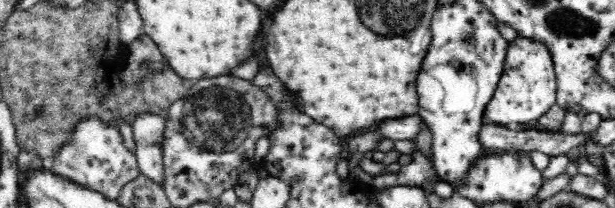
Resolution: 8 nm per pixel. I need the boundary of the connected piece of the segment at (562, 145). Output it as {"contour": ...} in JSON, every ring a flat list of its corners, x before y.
{"contour":[[485,121,479,131,479,142,482,147,494,150,541,151,545,155,554,156,567,154,577,145,583,146,584,135,583,132,567,134,563,131,515,131,512,126]]}

